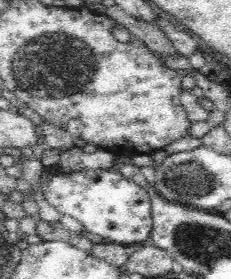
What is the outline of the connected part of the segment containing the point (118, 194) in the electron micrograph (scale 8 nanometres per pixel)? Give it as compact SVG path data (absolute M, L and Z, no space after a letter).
M54 167L51 180L40 181L44 198L61 214L70 215L84 226L85 231L103 240L119 244L143 242L149 239L153 229L152 198L149 190L139 186L121 173L106 169L94 169L64 177Z

